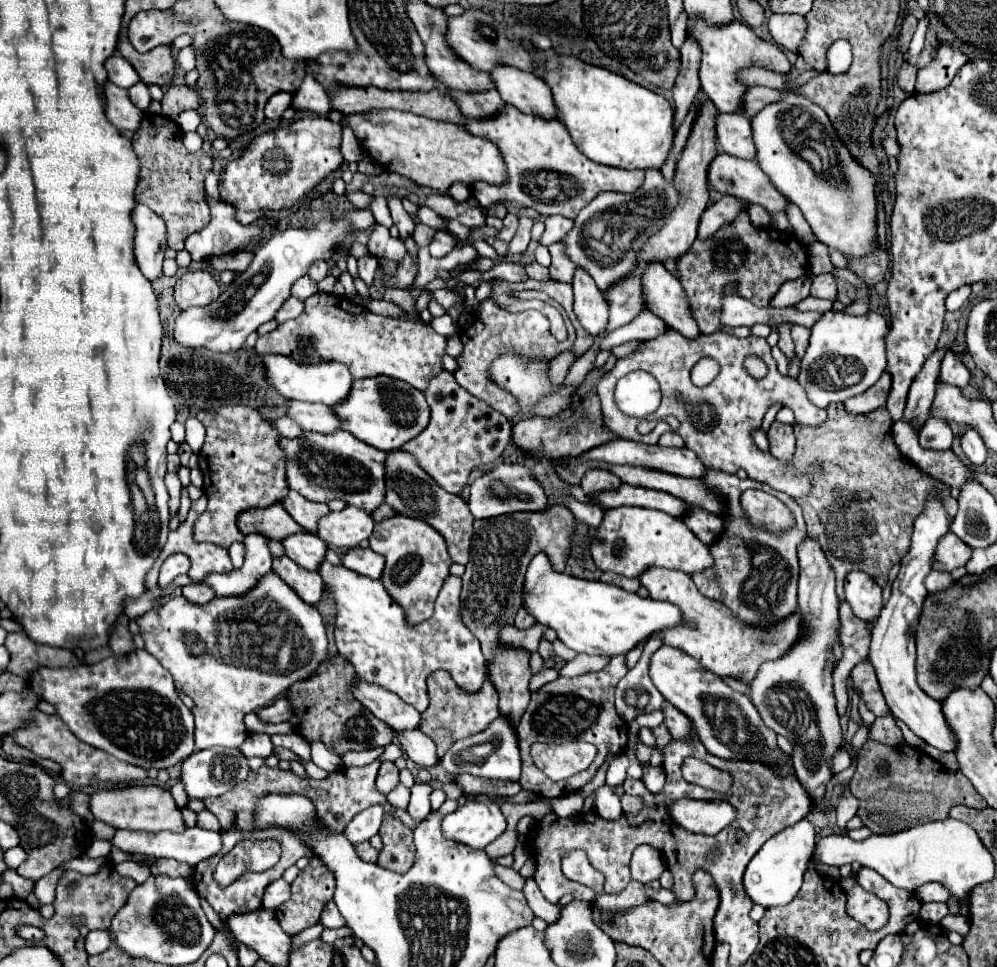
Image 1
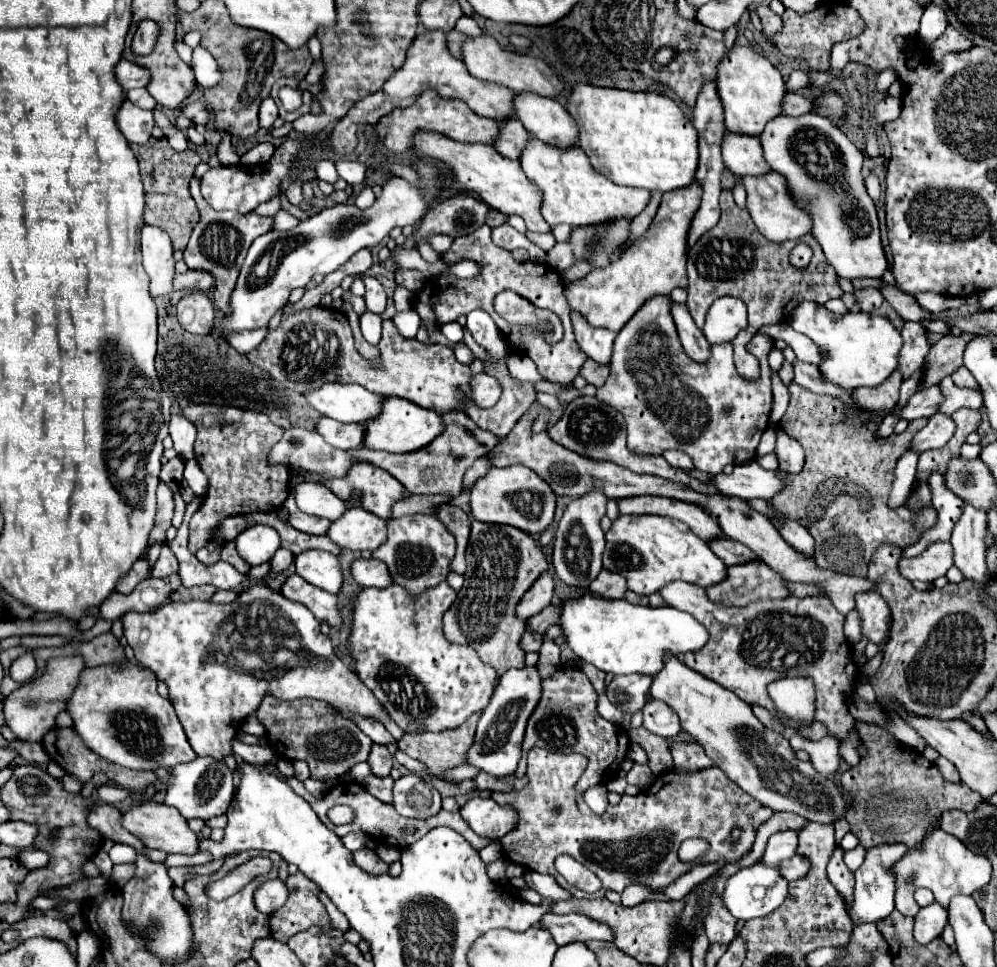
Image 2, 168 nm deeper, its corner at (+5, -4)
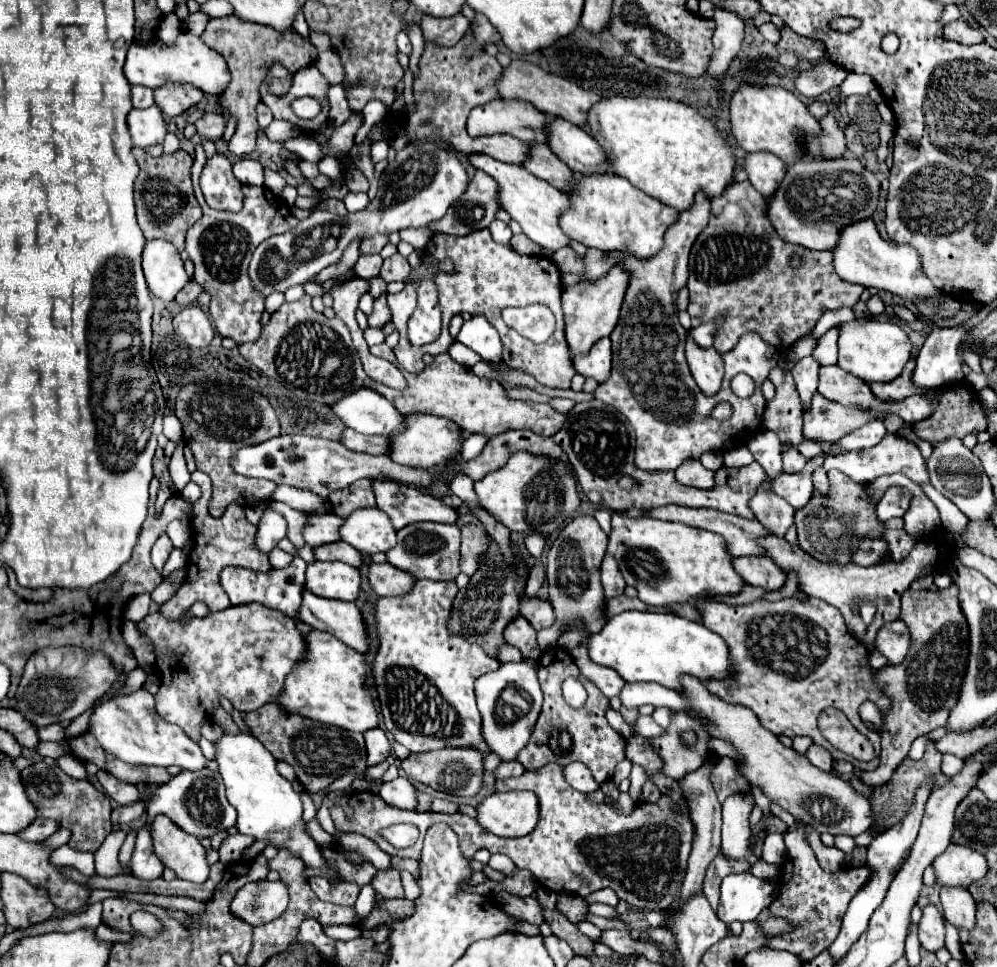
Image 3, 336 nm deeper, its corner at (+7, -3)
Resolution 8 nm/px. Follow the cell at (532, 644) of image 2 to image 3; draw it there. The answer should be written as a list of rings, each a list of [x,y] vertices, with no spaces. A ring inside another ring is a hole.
[[[520,614],[512,620],[512,624],[508,624],[508,628],[504,628],[504,640],[510,646],[516,646],[526,660],[538,660],[542,654],[536,644],[536,630]]]

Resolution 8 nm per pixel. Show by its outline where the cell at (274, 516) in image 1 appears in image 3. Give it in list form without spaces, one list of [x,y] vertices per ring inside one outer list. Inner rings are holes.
[[[342,540],[318,546],[318,548],[314,548],[314,554],[322,562],[340,560],[340,562],[346,562],[346,564],[356,566],[356,568],[362,566],[362,554],[356,548],[352,548],[348,542],[342,542]]]

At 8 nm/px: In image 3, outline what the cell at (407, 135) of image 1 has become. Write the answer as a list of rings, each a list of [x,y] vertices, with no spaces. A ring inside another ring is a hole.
[[[476,154],[476,156],[468,156],[468,158],[474,168],[484,170],[486,174],[490,174],[498,182],[502,208],[512,216],[512,220],[516,220],[522,226],[522,232],[532,242],[536,242],[540,248],[550,250],[550,252],[556,252],[560,248],[570,246],[570,238],[560,230],[560,224],[558,224],[560,212],[564,212],[564,208],[568,208],[568,196],[564,192],[560,192],[558,188],[550,186],[548,182],[536,178],[526,168],[500,162],[490,156],[484,156],[484,154]]]

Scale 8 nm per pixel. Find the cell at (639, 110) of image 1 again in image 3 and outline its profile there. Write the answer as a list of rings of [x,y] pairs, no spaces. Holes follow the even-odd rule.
[[[604,98],[588,112],[586,128],[594,136],[594,140],[610,154],[608,158],[612,162],[614,174],[626,178],[638,190],[670,208],[676,208],[678,212],[688,210],[694,204],[698,192],[712,200],[720,196],[724,188],[728,188],[728,184],[734,184],[736,158],[732,144],[708,118],[704,118],[696,108],[690,108],[682,102],[666,98]]]

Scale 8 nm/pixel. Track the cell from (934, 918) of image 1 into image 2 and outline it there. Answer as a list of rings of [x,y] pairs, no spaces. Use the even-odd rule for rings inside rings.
[[[932,903],[928,907],[922,907],[914,919],[916,919],[914,937],[916,937],[918,943],[926,945],[932,939],[940,937],[942,929],[946,925],[946,911],[942,909],[942,905]]]

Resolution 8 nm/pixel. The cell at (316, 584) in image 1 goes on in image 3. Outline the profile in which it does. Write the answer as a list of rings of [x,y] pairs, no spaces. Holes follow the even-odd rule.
[[[304,590],[300,620],[310,624],[312,628],[330,632],[332,636],[362,654],[368,652],[368,630],[364,626],[360,610],[352,602],[328,600]]]

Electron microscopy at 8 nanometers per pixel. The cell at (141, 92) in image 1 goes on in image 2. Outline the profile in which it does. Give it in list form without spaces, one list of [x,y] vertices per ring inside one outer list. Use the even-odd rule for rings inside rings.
[[[130,89],[130,91],[126,91],[126,99],[130,99],[140,109],[154,109],[156,107],[154,97],[146,89]]]

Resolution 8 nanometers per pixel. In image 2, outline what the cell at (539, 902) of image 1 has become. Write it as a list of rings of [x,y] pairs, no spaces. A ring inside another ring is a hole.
[[[576,913],[544,915],[540,925],[542,929],[550,931],[550,935],[558,945],[566,945],[570,941],[590,941],[590,939],[614,941],[614,933],[610,931],[610,927]]]

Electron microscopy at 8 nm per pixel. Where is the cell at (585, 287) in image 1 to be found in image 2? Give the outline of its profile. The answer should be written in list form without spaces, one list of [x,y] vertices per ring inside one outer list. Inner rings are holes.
[[[570,313],[572,325],[574,325],[574,335],[576,335],[576,343],[580,345],[580,349],[594,361],[598,363],[608,363],[610,355],[612,355],[612,343],[616,333],[608,331],[608,329],[594,329],[594,325],[590,325],[586,321],[586,317],[578,317],[578,313]]]

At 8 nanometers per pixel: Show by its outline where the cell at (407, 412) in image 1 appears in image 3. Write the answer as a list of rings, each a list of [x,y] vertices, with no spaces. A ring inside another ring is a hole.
[[[412,414],[408,416],[406,430],[390,438],[390,458],[410,468],[434,468],[436,464],[446,464],[448,460],[456,460],[460,456],[462,442],[464,442],[462,430],[458,424],[452,424],[452,420],[444,420],[438,416]]]

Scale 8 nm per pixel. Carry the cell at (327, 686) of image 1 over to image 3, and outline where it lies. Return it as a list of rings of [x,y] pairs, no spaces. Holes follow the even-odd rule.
[[[270,702],[262,708],[244,714],[244,722],[254,738],[258,738],[276,760],[288,762],[300,784],[306,792],[318,792],[328,788],[336,778],[344,774],[364,774],[368,768],[366,762],[366,744],[364,736],[356,732],[342,730],[338,726],[314,722],[298,714],[288,714],[278,704]]]

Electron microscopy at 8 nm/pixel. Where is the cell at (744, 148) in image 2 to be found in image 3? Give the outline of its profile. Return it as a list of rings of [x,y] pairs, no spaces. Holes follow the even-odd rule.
[[[754,152],[748,154],[744,168],[748,172],[748,178],[752,186],[766,198],[772,198],[776,190],[780,188],[784,176],[786,176],[786,166],[782,160],[778,160],[770,152]]]

